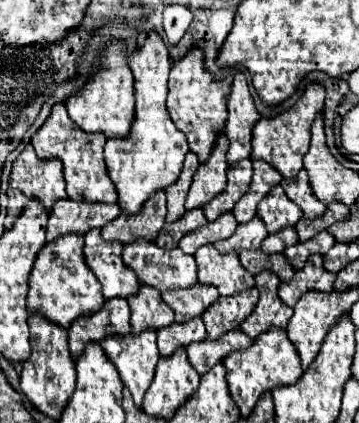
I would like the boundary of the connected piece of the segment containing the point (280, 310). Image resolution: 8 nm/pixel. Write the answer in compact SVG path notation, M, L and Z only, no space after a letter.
M263 271L255 277L257 289L259 289L259 303L253 309L253 313L241 323L241 331L249 335L251 339L257 339L267 329L279 327L285 329L289 323L289 317L293 315L293 309L289 309L277 295L279 279L273 271Z

